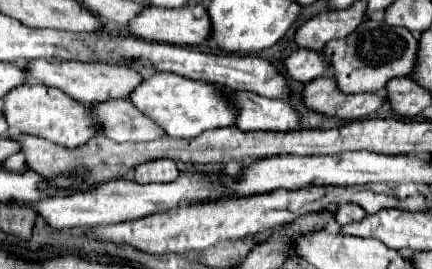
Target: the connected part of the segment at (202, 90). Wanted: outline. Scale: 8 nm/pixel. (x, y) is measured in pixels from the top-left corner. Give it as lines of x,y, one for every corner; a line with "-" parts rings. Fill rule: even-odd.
154,73
132,91
130,101
144,115
154,119
170,137
198,137
208,129
234,125
238,113
232,103
232,91
226,91
216,83
192,81
174,73

